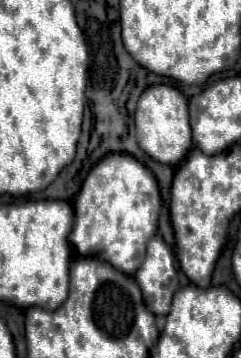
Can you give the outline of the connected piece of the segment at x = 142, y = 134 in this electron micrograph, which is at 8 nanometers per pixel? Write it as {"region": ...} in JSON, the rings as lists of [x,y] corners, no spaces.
{"region":[[[168,84],[148,86],[138,100],[134,120],[136,120],[138,146],[154,160],[168,166],[176,166],[184,160],[186,152],[190,152],[192,132],[190,132],[188,100],[178,88],[168,86]]]}

